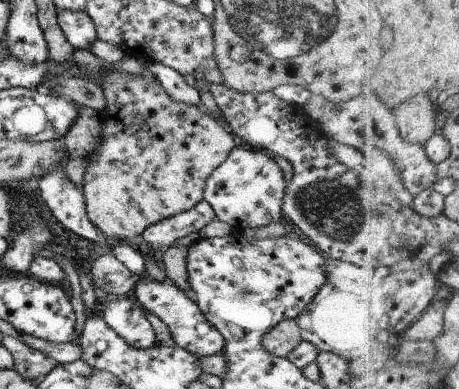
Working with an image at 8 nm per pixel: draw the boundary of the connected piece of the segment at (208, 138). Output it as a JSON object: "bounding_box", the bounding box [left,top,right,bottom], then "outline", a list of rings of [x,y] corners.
{"bounding_box":[71,50,235,243],"outline":[[[74,50],[71,55],[71,61],[77,66],[77,69],[80,70],[79,73],[83,74],[82,78],[89,76],[88,80],[92,80],[101,87],[102,95],[106,101],[105,107],[102,109],[103,119],[100,121],[101,137],[95,150],[89,155],[81,177],[83,182],[82,193],[84,193],[85,198],[85,212],[90,223],[92,223],[94,227],[97,227],[104,235],[114,237],[114,239],[118,239],[118,241],[122,243],[125,239],[132,239],[132,237],[141,234],[149,225],[157,221],[165,220],[171,215],[194,208],[195,205],[203,199],[203,187],[205,186],[207,177],[227,158],[227,155],[235,149],[234,139],[232,138],[233,135],[227,127],[216,123],[216,120],[209,114],[202,112],[202,107],[196,107],[186,102],[173,100],[166,91],[162,89],[160,82],[156,78],[149,78],[143,75],[133,76],[126,72],[119,72],[118,70],[107,70],[109,65],[116,65],[116,63],[108,64],[88,50]]]}

